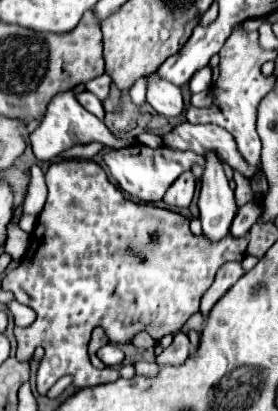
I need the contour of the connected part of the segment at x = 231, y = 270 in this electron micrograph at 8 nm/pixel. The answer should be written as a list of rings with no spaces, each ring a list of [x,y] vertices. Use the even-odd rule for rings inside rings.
[[[226,263],[218,273],[216,273],[216,281],[212,283],[212,287],[204,293],[202,297],[202,305],[200,305],[200,311],[204,317],[208,317],[212,305],[244,275],[240,263]]]

